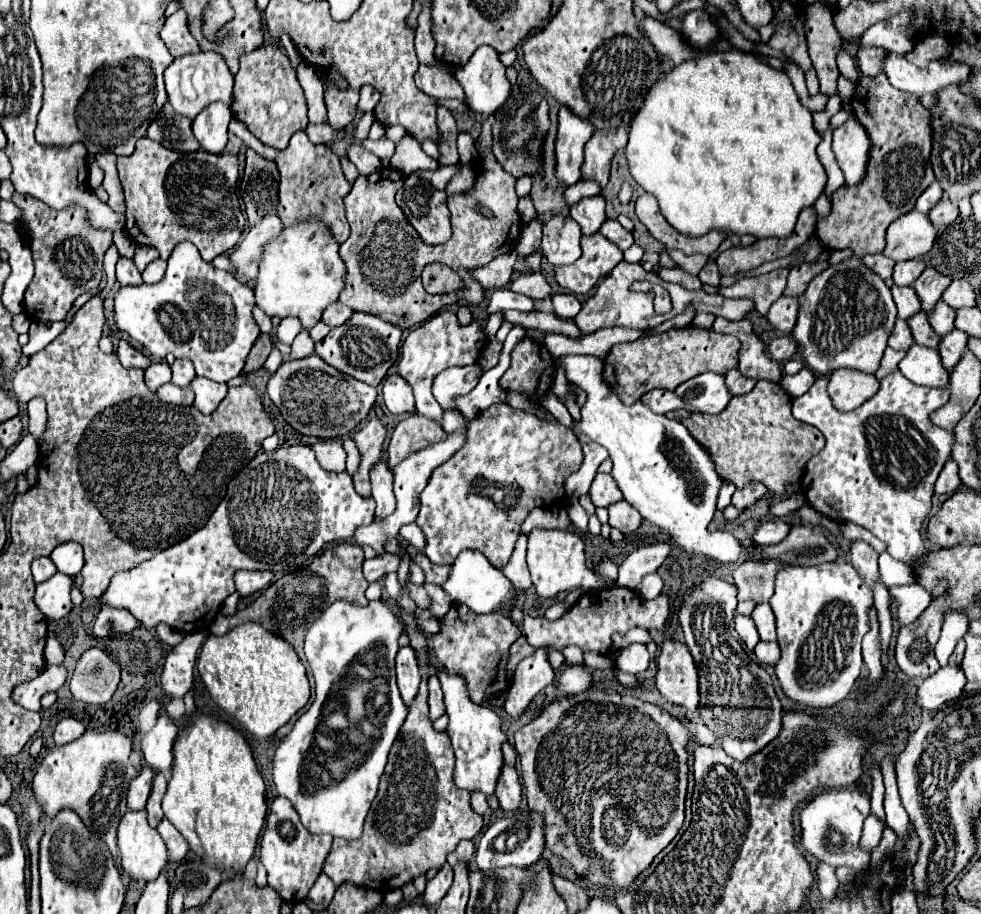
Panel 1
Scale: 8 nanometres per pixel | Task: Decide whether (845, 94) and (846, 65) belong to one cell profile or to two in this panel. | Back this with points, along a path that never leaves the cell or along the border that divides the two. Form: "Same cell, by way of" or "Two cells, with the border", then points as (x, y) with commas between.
Two cells, with the border (841, 75), (845, 76), (845, 78), (848, 78), (853, 84), (855, 84), (855, 86)

